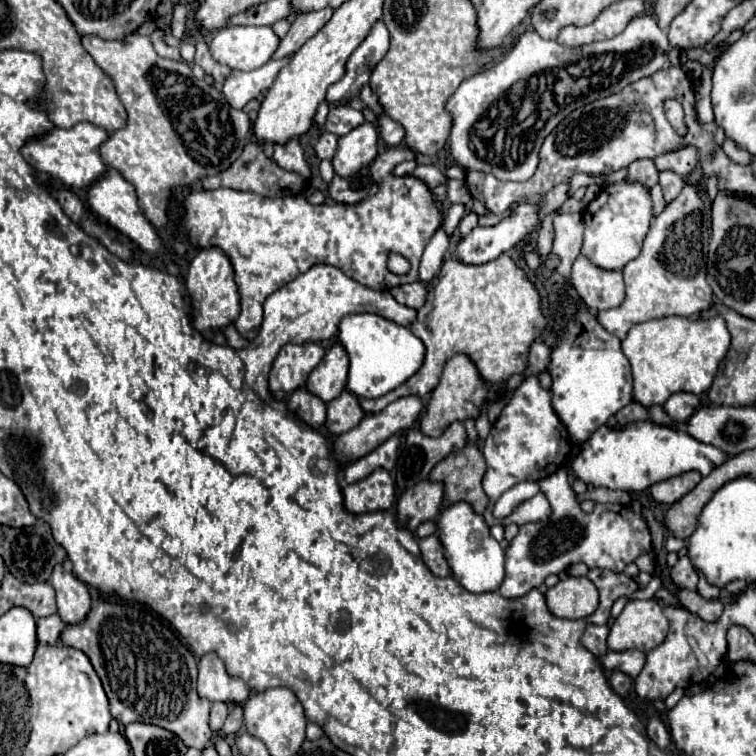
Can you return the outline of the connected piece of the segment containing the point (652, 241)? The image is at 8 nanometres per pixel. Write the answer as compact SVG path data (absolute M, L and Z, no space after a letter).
M685 185L681 195L669 203L659 217L651 221L651 229L643 241L637 259L623 267L625 299L619 307L599 311L599 323L619 339L625 339L629 329L661 315L697 315L713 303L713 291L705 279L707 245L709 245L709 215L693 185Z

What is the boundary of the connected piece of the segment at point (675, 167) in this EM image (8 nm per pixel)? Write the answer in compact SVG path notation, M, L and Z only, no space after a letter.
M685 147L681 151L673 151L669 155L661 155L655 159L657 171L673 171L681 179L687 179L687 175L695 169L697 165L697 153L693 147Z

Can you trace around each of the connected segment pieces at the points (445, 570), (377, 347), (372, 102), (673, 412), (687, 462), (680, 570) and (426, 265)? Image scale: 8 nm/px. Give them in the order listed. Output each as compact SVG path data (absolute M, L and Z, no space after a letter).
M429 535L425 539L419 541L419 547L421 547L421 555L423 555L423 563L431 569L433 575L437 577L449 577L451 571L449 571L449 565L443 557L443 547L441 547L441 541L437 539L437 535Z
M373 313L347 315L339 325L337 341L347 349L351 361L347 389L365 399L379 399L393 391L411 375L415 375L425 359L425 345L411 333L411 329Z
M363 87L363 91L361 91L361 101L373 111L373 113L377 113L377 117L381 117L383 115L383 107L379 105L379 99L377 99L377 95L375 93L371 93L371 89L369 87Z
M673 393L665 401L663 409L669 413L671 419L687 421L695 413L697 405L699 405L699 397L697 395L693 395L693 393Z
M641 421L641 423L631 423L623 431L609 429L607 425L605 427L599 427L591 435L591 439L581 445L581 453L571 463L571 473L575 477L583 479L585 483L593 483L595 487L603 485L603 487L609 487L609 489L625 489L629 493L637 493L637 491L643 491L643 489L651 487L653 483L657 483L657 479L667 479L669 475L679 475L681 471L695 469L701 475L709 475L717 465L725 463L727 459L729 459L729 455L725 451L721 451L721 449L717 449L713 445L701 443L701 441L693 439L685 431L675 431L675 429L657 425L653 421L649 421L649 423Z
M681 557L671 569L669 569L669 581L679 587L679 589L689 589L689 591L695 591L697 587L697 581L699 581L699 575L697 571L693 571L693 565L689 561L689 557Z
M439 229L433 235L433 239L429 241L429 245L425 247L425 253L423 253L423 259L419 265L419 277L423 283L431 281L435 277L435 273L441 269L447 247L449 247L449 237L445 235L443 229Z

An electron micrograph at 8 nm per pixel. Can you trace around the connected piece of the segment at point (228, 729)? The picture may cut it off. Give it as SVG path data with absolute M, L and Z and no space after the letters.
M235 705L235 707L231 709L231 713L229 713L229 717L227 717L221 733L223 733L223 735L231 735L231 733L235 735L241 727L243 727L243 707L241 707L241 705Z

